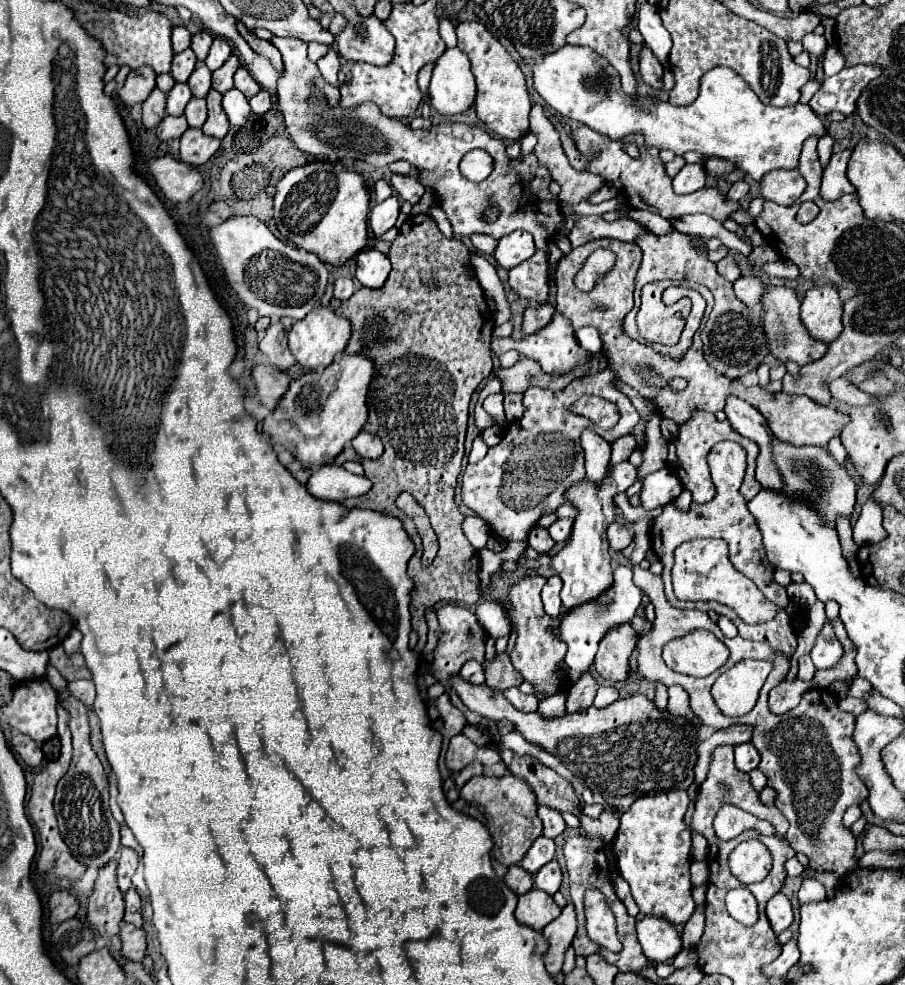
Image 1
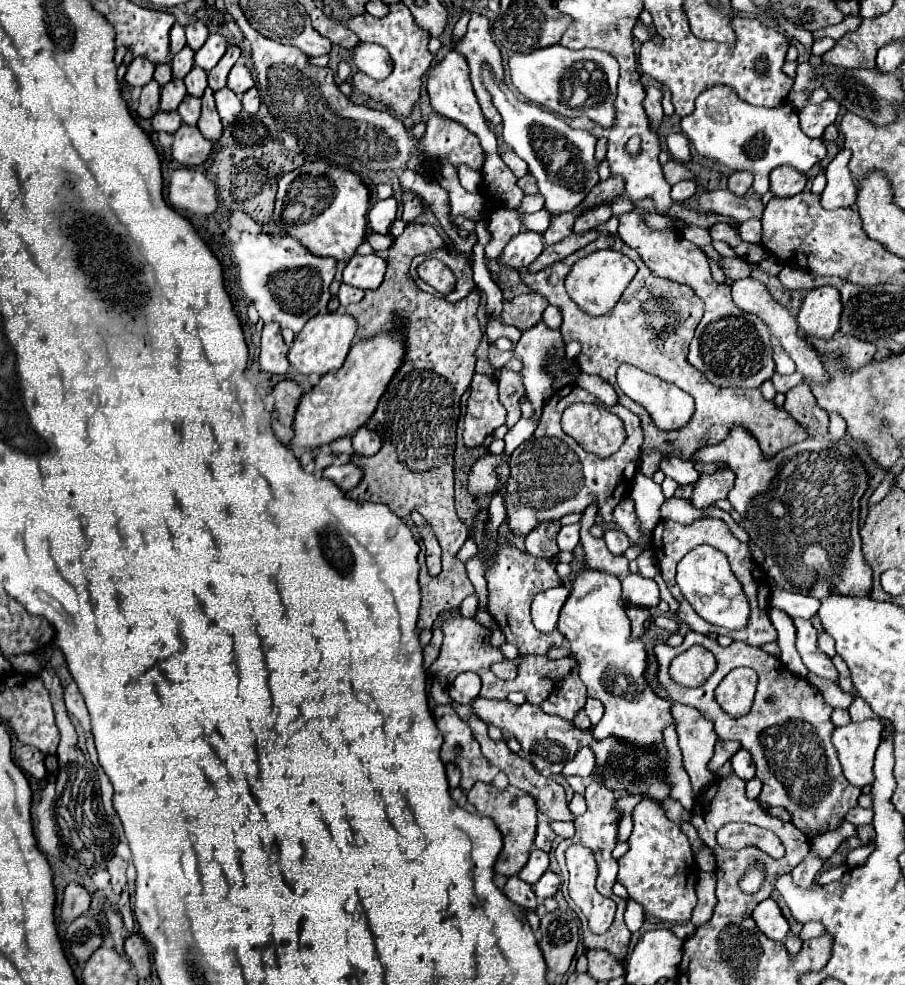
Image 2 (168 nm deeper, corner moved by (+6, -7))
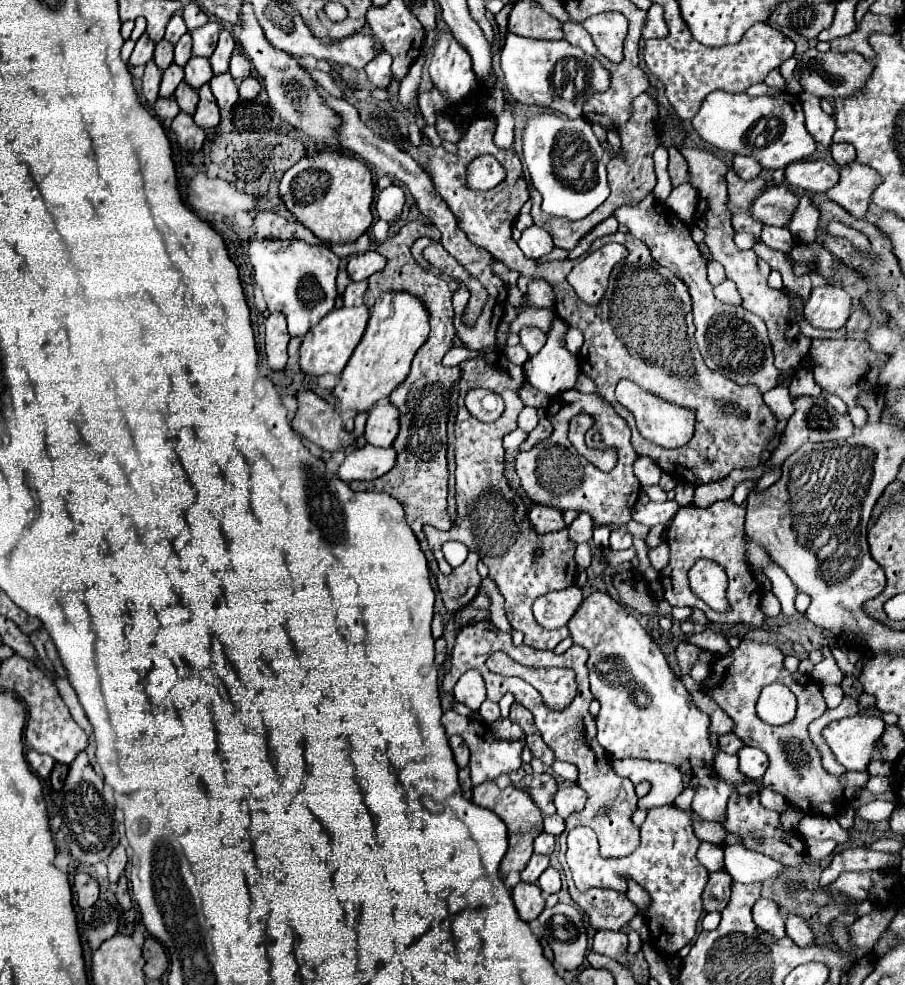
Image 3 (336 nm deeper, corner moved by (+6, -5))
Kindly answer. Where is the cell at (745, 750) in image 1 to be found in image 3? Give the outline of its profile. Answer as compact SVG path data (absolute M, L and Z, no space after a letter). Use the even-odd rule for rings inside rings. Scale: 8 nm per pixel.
M745 746L739 752L739 770L751 778L751 780L761 780L765 770L767 770L767 754L759 748Z

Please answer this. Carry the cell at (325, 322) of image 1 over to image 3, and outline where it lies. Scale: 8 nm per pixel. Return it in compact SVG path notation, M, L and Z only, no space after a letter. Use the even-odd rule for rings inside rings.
M363 304L363 306L353 306L353 308L335 308L331 310L323 320L319 320L309 332L307 336L303 338L303 344L299 348L299 364L301 364L301 370L305 374L311 374L311 376L323 376L323 374L341 374L347 360L351 358L355 346L359 344L363 332L365 332L365 326L367 326L367 320L369 320L369 308Z

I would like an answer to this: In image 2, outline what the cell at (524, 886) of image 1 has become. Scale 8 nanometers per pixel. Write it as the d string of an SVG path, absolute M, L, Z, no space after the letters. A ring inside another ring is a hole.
M517 876L507 878L507 884L505 884L503 892L505 892L505 896L509 900L513 900L519 906L523 906L525 910L535 910L537 908L537 898L535 898L533 886L523 882L523 880L519 880Z

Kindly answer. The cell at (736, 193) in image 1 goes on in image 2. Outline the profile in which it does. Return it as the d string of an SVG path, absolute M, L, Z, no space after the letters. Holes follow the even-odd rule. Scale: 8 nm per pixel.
M733 172L731 178L729 178L729 190L735 194L735 196L745 196L751 188L751 182L753 182L753 176L749 172Z

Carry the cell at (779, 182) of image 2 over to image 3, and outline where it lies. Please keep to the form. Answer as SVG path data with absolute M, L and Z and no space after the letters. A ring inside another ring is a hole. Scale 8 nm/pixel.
M801 160L785 168L785 180L807 192L827 192L839 182L839 166L825 160Z

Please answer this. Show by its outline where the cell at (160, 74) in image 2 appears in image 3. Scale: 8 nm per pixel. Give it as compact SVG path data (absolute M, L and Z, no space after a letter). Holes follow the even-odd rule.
M161 40L159 44L155 44L153 62L159 66L159 70L165 70L173 62L173 44L167 40Z

